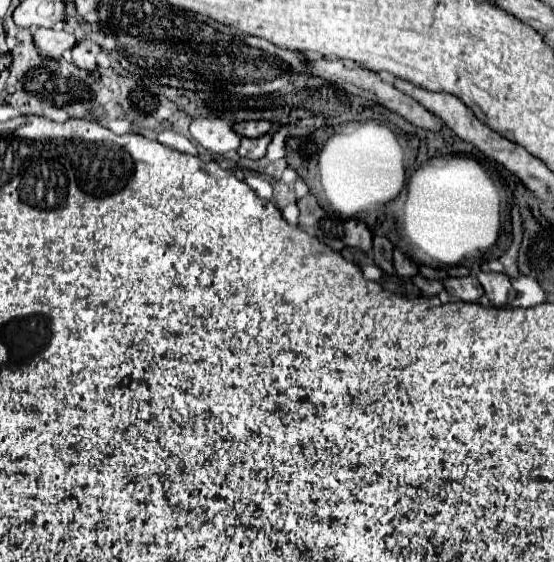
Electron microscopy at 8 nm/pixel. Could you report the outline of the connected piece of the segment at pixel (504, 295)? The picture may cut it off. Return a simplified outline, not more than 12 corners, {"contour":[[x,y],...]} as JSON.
{"contour":[[478,272],[494,306],[508,306],[518,294],[506,274]]}

